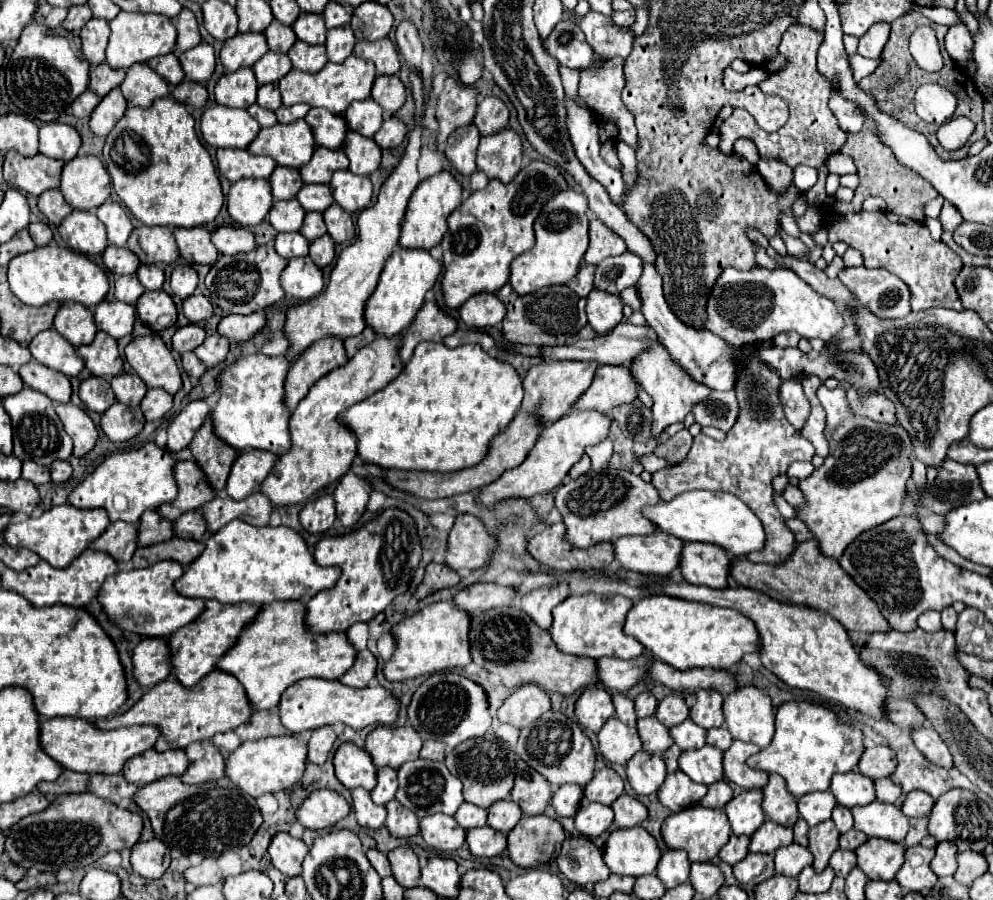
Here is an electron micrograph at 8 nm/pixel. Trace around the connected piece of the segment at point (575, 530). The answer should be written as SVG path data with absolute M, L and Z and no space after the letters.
M602 468L590 470L588 474L562 484L556 492L556 508L560 510L566 524L566 538L578 548L596 546L596 542L614 542L628 534L654 534L656 526L640 514L644 506L654 506L660 502L658 490L644 482L630 470Z

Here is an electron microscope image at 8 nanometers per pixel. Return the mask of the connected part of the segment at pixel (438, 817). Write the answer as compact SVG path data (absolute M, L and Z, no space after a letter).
M432 814L422 818L420 834L430 848L440 852L460 848L466 838L466 830L458 826L458 822L452 816L444 816L444 814Z

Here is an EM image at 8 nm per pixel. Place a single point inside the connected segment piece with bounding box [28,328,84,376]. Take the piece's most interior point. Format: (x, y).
(49, 348)

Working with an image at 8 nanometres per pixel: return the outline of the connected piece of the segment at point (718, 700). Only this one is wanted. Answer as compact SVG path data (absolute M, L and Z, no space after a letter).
M700 690L696 704L690 708L690 718L704 730L722 726L722 696L714 690Z

